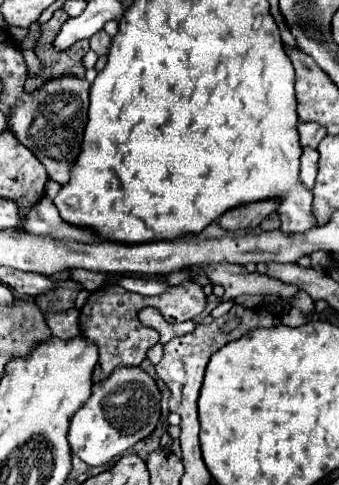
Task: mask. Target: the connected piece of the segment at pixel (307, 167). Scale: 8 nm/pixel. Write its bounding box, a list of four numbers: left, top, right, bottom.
[300,147,318,189]

